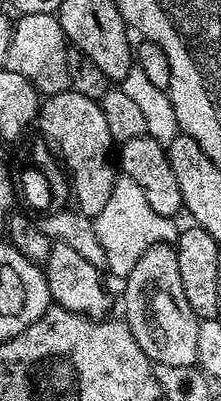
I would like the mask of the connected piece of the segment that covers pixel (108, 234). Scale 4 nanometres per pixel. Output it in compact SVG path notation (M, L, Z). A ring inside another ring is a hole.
M120 174L113 185L113 193L109 197L105 209L93 216L97 239L105 249L106 270L112 271L119 281L127 278L130 270L141 260L141 255L151 246L159 243L170 244L176 238L176 220L166 215L153 213L145 192L133 177Z

